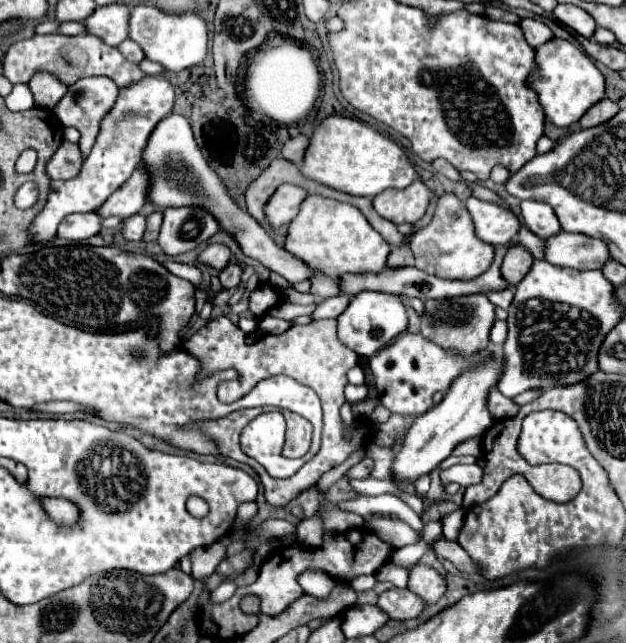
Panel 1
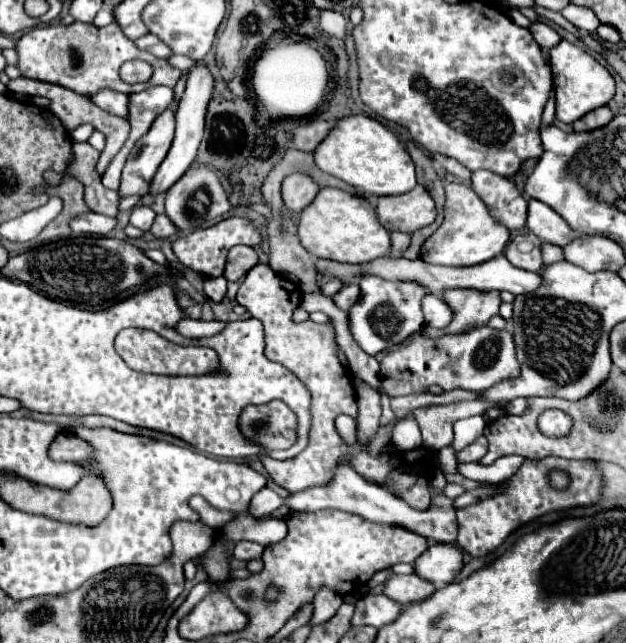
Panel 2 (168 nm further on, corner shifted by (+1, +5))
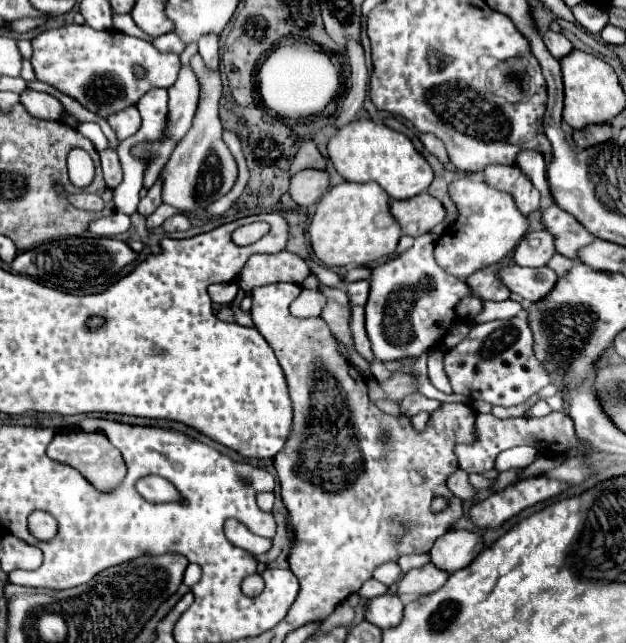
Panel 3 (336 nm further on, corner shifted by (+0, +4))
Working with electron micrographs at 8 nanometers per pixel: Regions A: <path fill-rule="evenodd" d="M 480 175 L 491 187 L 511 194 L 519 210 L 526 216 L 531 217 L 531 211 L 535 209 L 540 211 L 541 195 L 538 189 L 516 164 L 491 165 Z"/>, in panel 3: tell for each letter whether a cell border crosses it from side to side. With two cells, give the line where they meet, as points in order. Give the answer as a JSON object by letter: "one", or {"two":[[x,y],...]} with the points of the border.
{"A":"one"}

